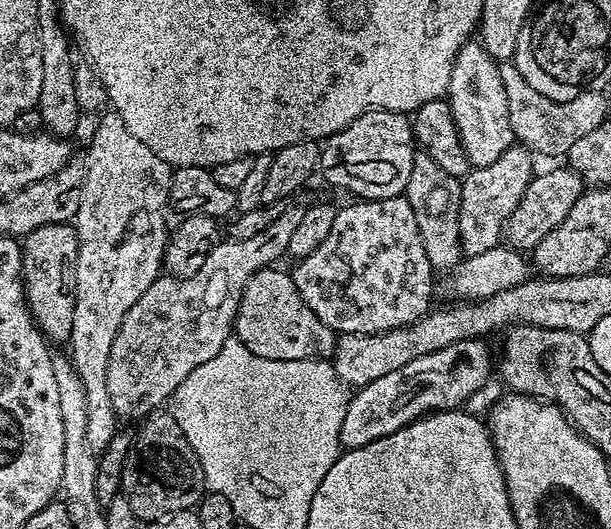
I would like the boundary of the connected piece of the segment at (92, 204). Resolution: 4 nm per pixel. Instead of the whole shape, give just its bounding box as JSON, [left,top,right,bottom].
[68,111,172,446]

